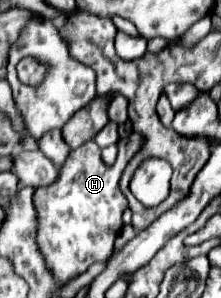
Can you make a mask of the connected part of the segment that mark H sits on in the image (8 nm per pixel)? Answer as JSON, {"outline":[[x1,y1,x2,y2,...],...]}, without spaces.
{"outline":[[132,132,120,144,116,164,104,164,100,148,94,140,88,140,80,148,72,150,70,160,60,168,60,180,52,186,38,188,34,194,34,206,38,212,38,244,50,264,50,270,58,280,66,282,86,272,90,264,102,262,112,254,112,246,122,228,122,212,128,208,128,200,120,190,120,176,126,164,142,148,144,136]]}

